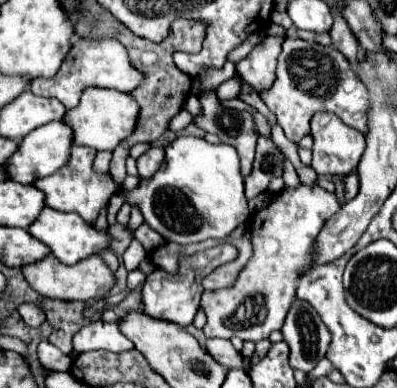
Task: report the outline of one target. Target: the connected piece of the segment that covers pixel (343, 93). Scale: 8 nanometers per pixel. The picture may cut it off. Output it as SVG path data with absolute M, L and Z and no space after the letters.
M287 37L277 61L277 79L273 87L261 97L269 111L277 117L277 123L283 127L285 137L293 143L299 143L305 135L309 135L309 121L317 111L331 111L339 115L343 123L355 127L363 135L367 133L367 87L353 75L349 61L345 61L345 57L341 57L341 53L337 53L337 49L333 47Z

